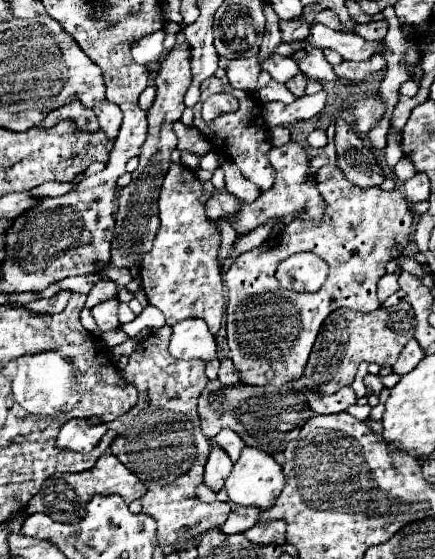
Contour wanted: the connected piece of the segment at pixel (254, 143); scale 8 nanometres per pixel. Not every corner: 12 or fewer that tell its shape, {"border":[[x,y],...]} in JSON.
{"border":[[243,90],[237,112],[195,126],[269,190],[275,170],[263,104]]}

